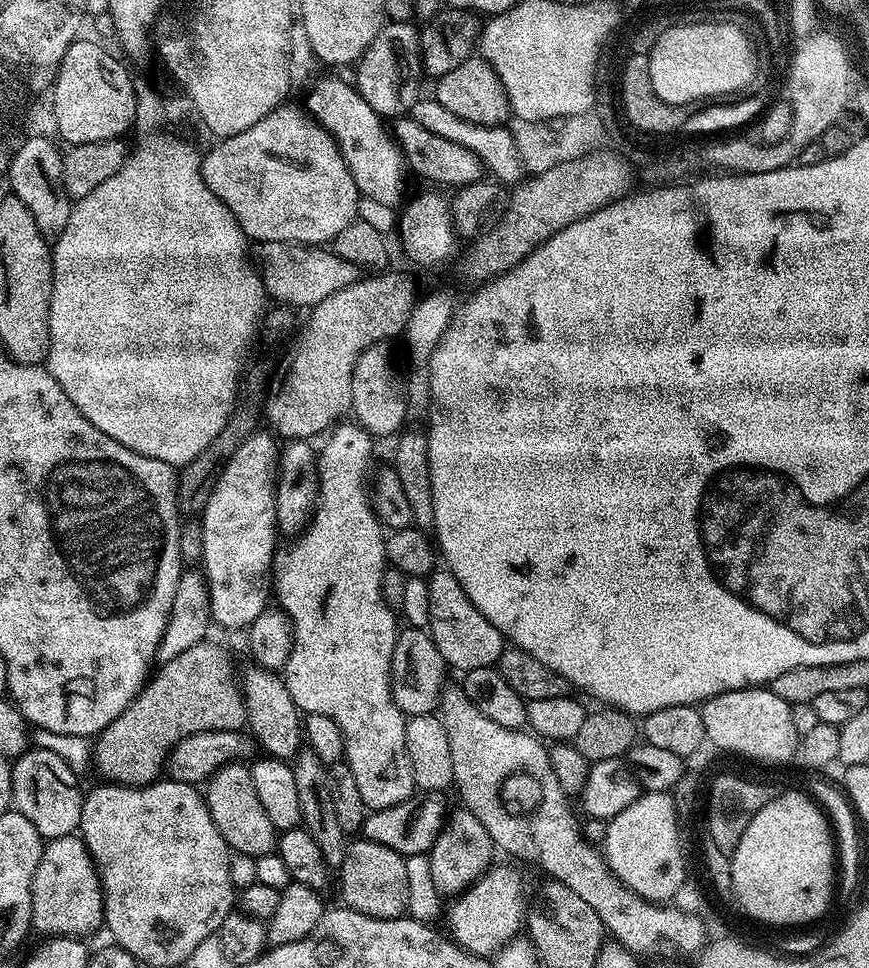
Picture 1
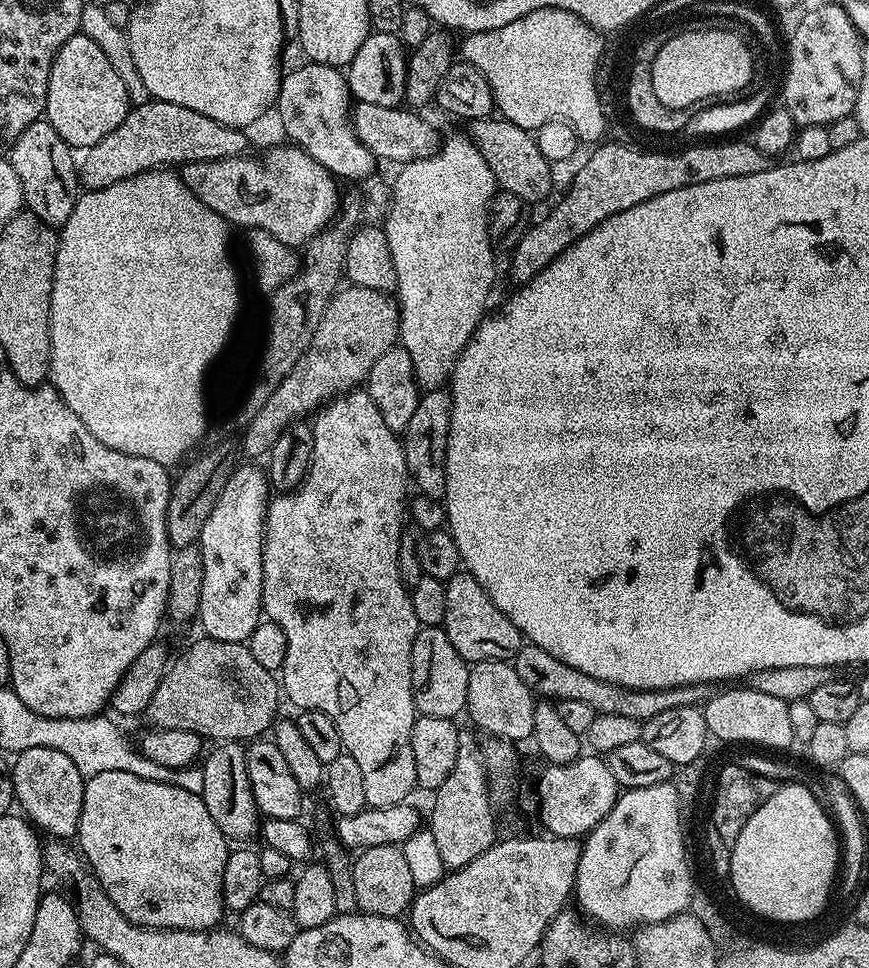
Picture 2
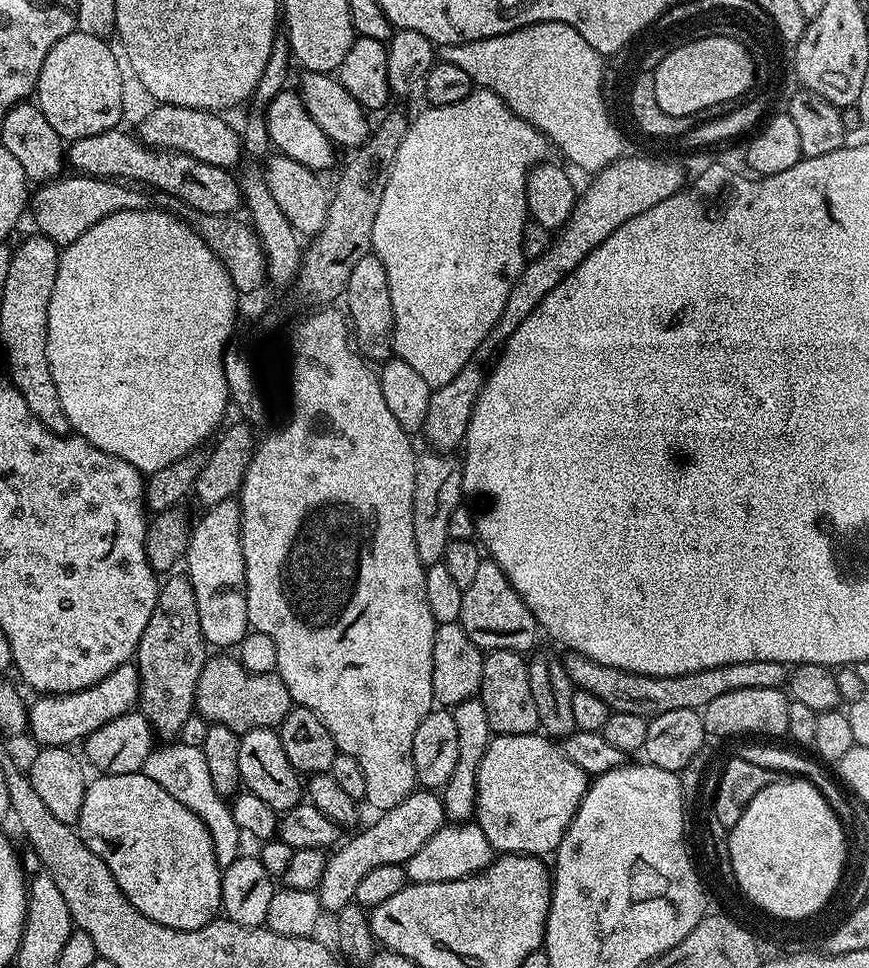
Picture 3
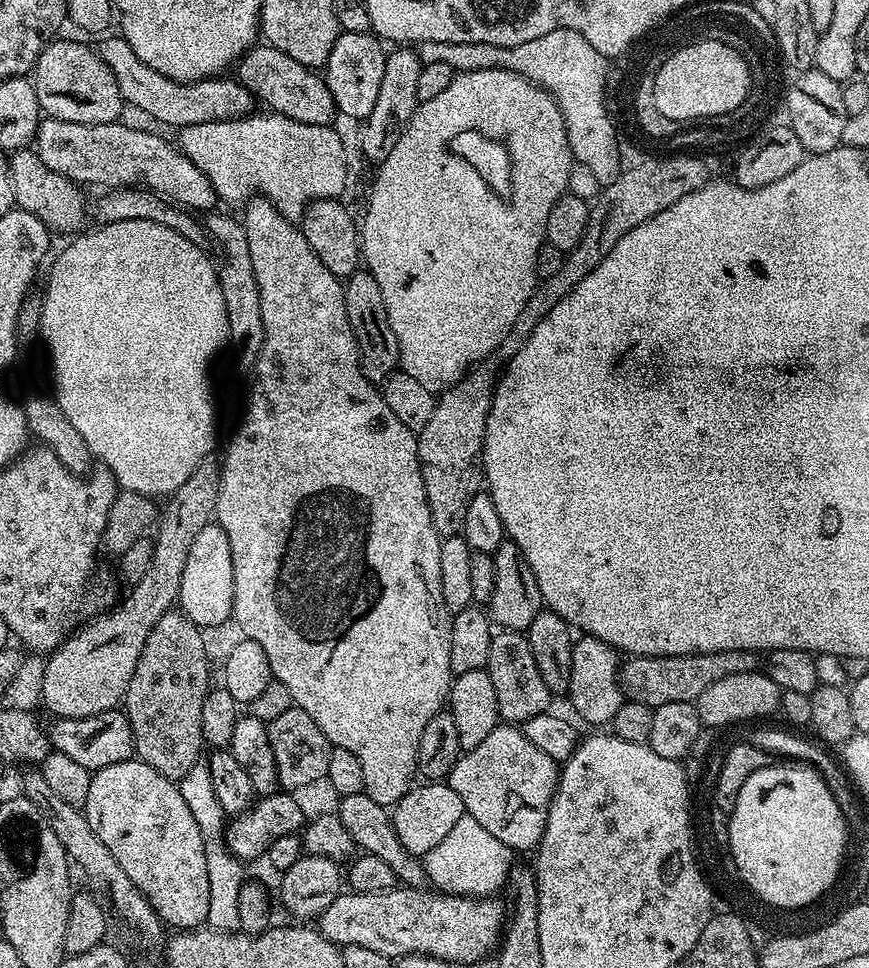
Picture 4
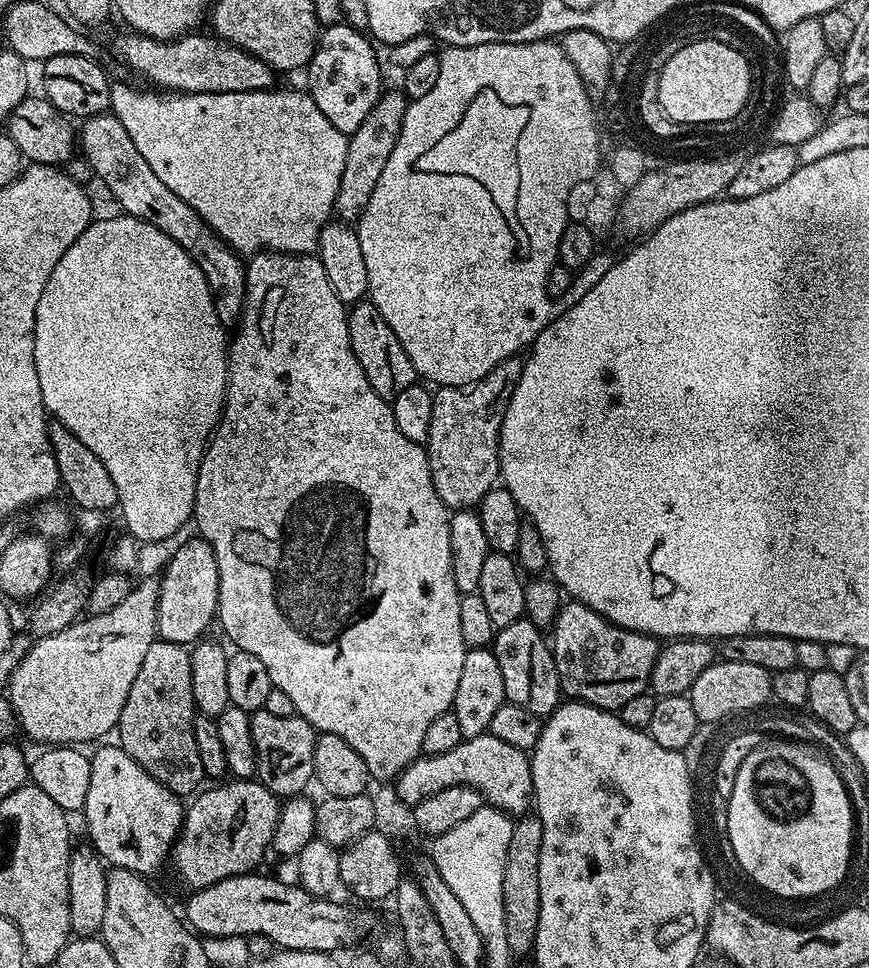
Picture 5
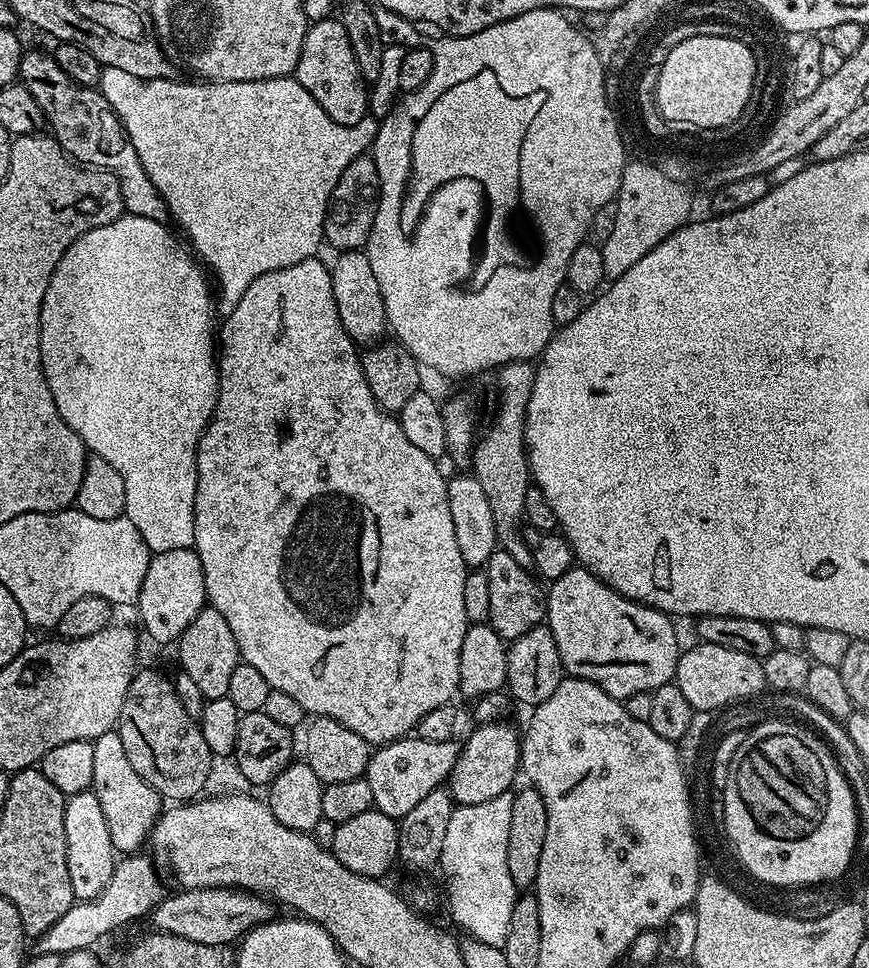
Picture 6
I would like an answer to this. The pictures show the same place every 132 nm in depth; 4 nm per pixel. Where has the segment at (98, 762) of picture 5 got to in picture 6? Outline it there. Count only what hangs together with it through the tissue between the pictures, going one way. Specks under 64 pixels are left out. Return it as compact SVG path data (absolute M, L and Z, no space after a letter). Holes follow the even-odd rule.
M119 731L102 734L92 741L94 746L94 778L91 791L95 792L98 802L102 802L102 814L106 814L106 826L110 830L110 842L117 853L136 854L149 843L152 828L159 820L162 811L162 797L145 782L138 770L130 766L126 749L122 747Z

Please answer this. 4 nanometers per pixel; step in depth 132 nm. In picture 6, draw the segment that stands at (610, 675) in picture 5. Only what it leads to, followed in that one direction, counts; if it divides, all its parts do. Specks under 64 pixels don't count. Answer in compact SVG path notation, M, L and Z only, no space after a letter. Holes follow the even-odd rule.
M583 566L571 567L546 588L546 627L554 634L565 673L594 682L594 686L606 690L606 694L621 702L630 698L630 694L651 693L655 688L675 681L682 643L672 624L675 624L673 617L667 612L659 612L657 608L636 600L627 600Z

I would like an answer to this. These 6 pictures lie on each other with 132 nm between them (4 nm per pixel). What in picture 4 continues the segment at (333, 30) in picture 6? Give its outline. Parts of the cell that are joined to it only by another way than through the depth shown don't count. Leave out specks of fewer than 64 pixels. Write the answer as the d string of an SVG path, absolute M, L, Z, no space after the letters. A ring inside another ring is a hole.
M371 31L341 32L340 37L322 65L322 75L334 106L341 117L363 122L374 110L374 101L382 87L382 73L386 71L386 48ZM384 47L384 48L383 48Z

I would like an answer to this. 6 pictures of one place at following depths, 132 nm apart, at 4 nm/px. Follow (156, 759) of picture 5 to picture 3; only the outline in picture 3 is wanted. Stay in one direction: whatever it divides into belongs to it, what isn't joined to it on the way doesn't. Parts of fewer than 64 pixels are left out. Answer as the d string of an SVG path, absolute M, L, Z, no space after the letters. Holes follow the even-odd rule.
M169 575L161 583L158 602L154 602L154 614L150 614L146 630L142 630L134 657L135 671L140 674L139 711L150 722L153 733L159 739L161 736L164 742L175 741L184 723L194 716L198 678L210 655L209 645L202 634L202 622L198 622L198 598L194 598L194 586L187 575L176 575Z

